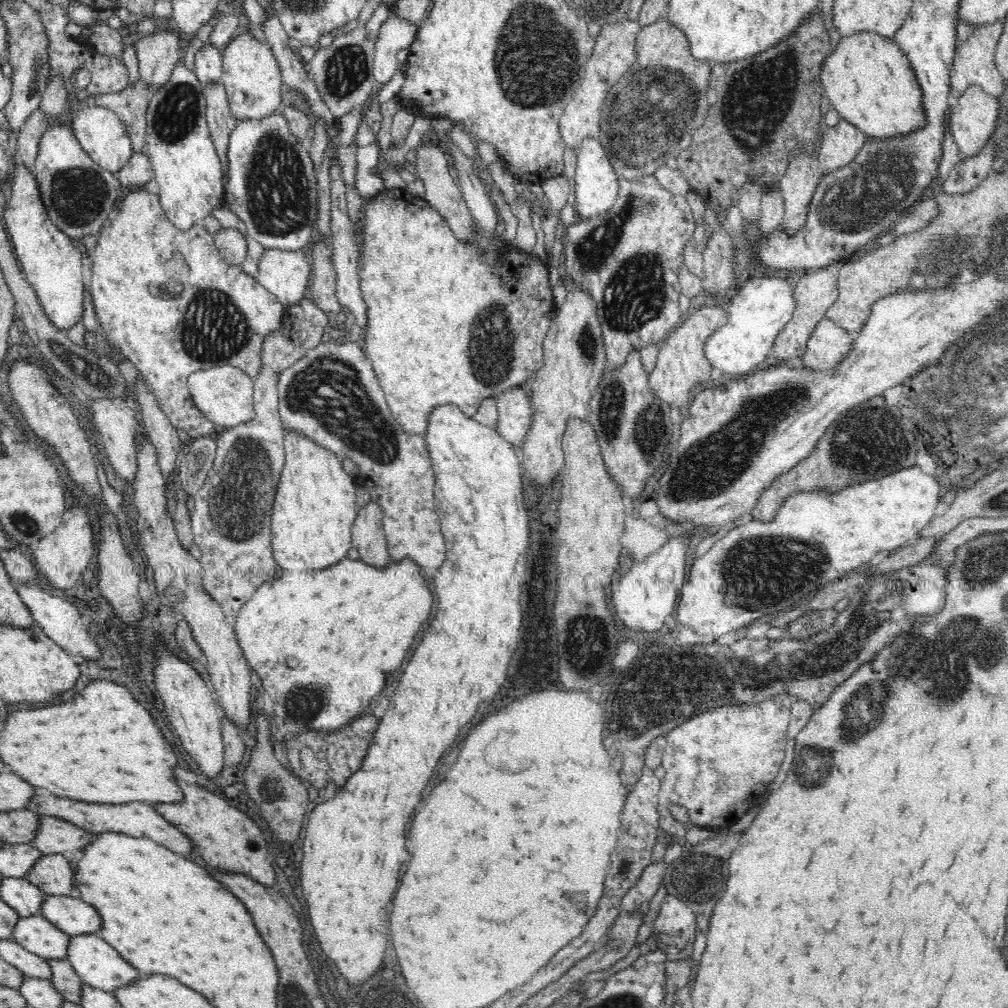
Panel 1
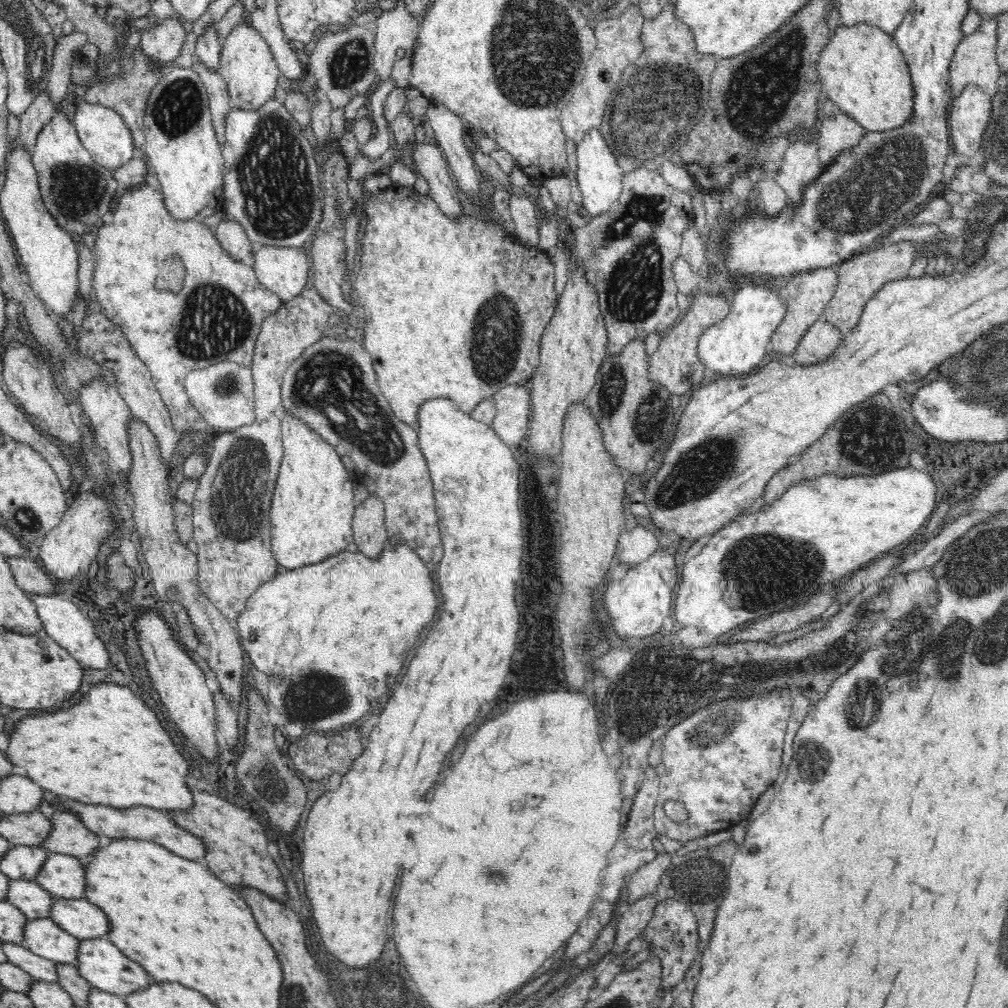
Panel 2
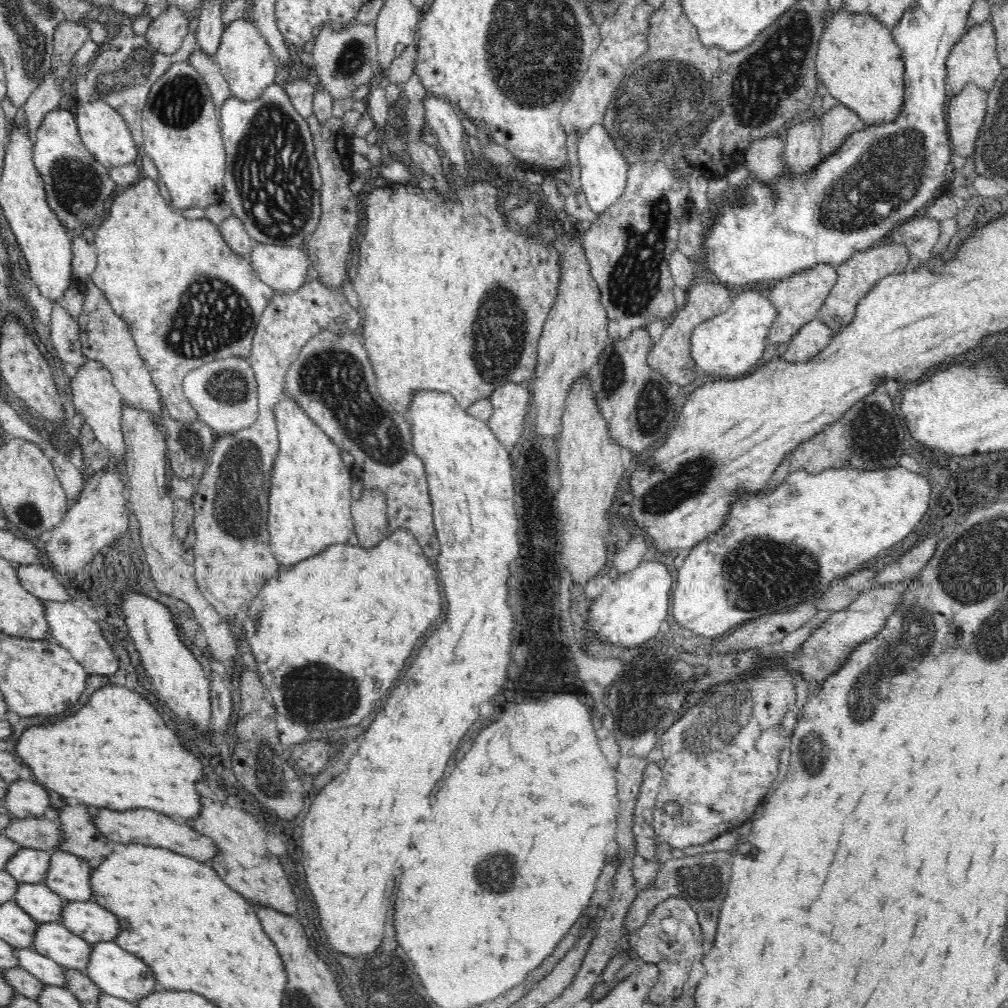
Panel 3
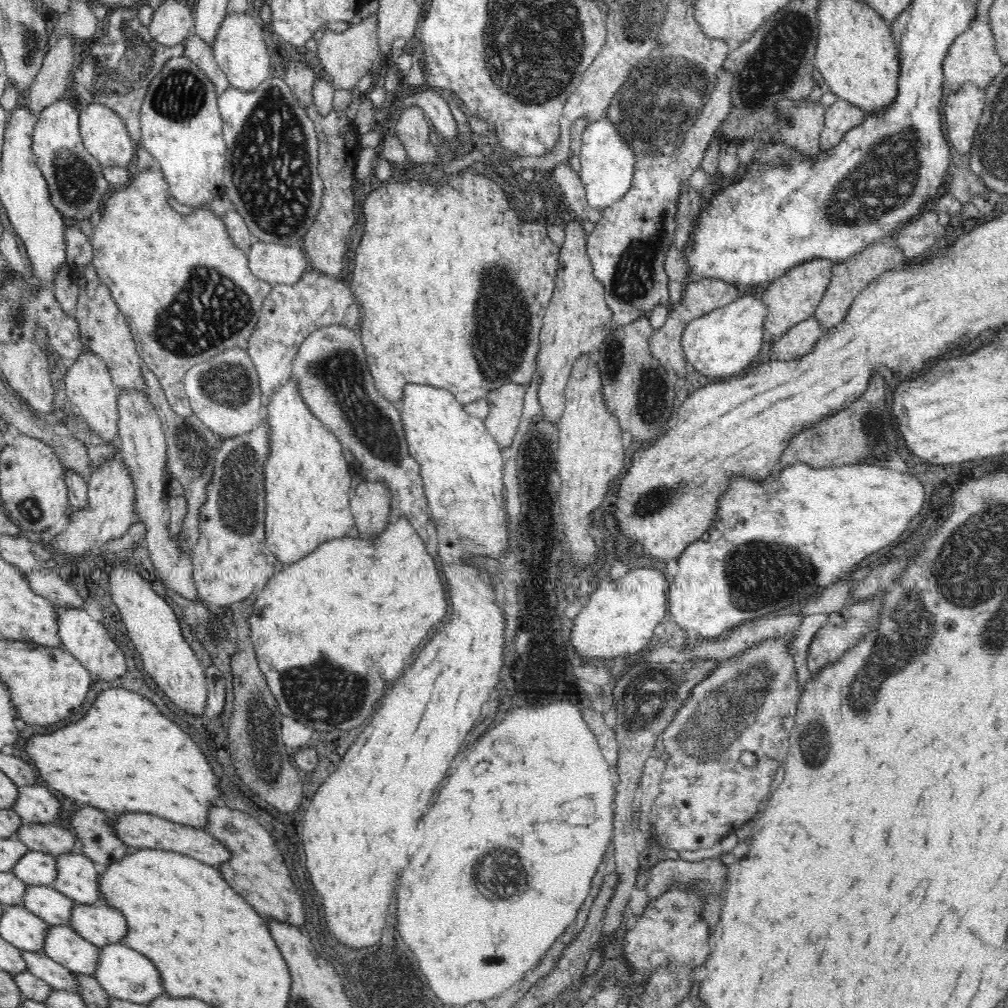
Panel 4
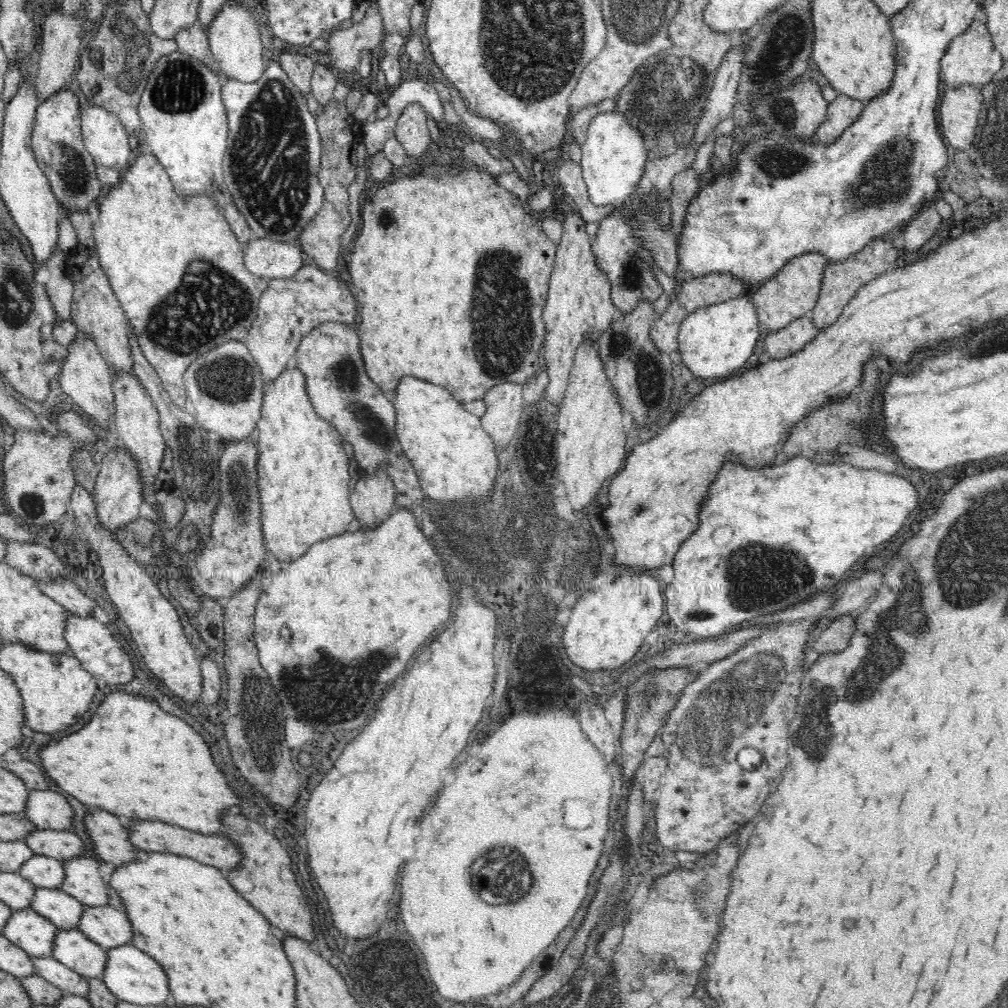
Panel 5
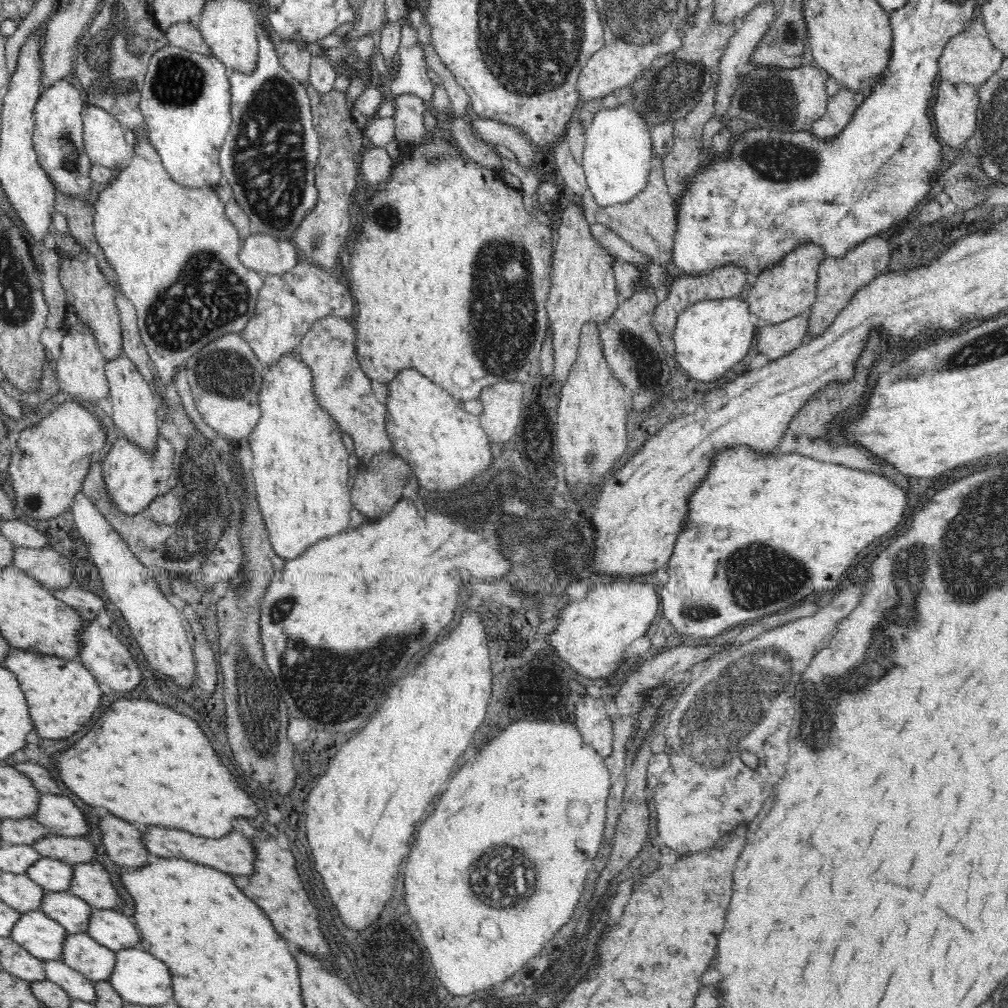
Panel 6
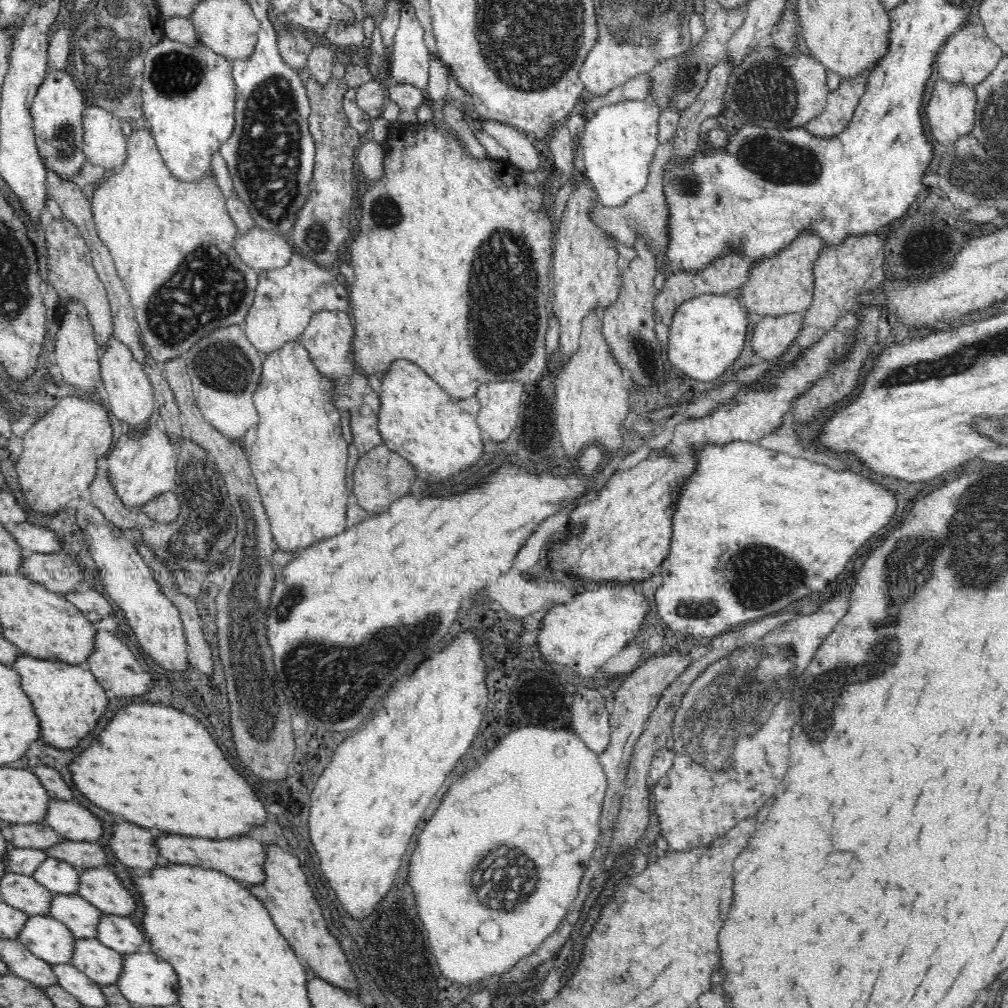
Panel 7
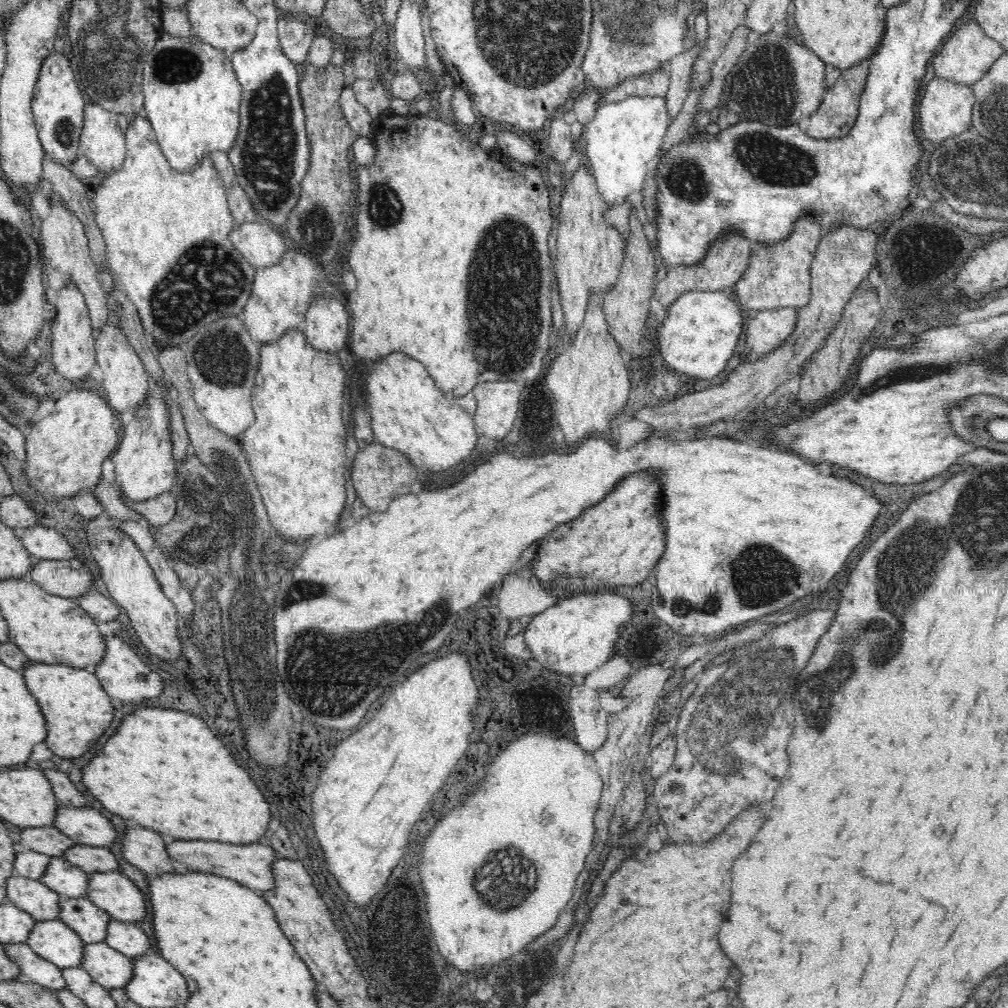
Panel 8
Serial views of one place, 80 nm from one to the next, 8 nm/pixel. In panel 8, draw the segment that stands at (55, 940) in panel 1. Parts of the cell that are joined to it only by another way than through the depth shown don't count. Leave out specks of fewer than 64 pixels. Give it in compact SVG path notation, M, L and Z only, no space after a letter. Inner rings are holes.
M105 942L84 943L80 968L104 988L120 988L132 980L132 959L113 950Z

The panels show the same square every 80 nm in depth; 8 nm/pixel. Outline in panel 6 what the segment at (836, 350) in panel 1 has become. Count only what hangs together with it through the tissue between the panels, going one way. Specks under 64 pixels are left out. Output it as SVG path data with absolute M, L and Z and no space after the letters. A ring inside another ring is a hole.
M802 314L777 325L762 327L756 338L756 346L770 361L778 360L804 344L808 334L808 315Z

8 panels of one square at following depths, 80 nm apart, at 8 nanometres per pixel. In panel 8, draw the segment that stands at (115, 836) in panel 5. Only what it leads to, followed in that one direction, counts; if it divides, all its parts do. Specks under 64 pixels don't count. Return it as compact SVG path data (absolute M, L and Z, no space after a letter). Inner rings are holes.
M137 824L126 826L120 840L121 856L143 874L156 875L178 871L166 853L166 836Z

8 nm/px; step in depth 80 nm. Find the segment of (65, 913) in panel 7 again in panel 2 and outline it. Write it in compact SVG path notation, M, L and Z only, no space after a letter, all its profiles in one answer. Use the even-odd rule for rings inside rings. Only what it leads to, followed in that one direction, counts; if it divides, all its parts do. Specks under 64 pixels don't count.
M8 880L6 900L27 919L49 918L54 896L31 880Z

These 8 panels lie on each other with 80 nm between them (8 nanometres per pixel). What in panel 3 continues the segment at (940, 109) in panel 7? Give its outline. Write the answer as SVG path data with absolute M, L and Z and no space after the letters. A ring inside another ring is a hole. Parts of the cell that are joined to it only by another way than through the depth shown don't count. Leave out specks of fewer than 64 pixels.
M974 83L964 88L948 102L947 132L953 152L973 157L976 141L987 113L988 93Z

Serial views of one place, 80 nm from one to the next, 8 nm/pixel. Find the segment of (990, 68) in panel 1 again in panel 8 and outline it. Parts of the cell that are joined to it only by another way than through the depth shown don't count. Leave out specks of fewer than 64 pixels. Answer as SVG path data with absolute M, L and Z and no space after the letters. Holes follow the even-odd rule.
M967 21L959 27L948 41L940 47L932 59L935 76L964 85L978 82L1002 56L1004 49L1001 44L990 38L979 26L978 22Z

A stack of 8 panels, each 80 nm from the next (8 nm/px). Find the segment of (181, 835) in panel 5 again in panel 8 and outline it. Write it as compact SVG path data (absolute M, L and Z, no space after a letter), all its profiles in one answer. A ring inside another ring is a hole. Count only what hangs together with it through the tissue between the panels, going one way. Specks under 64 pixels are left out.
M169 838L166 840L166 853L178 872L185 872L188 869L198 872L212 872L218 876L235 880L238 884L259 893L272 888L272 884L274 884L274 875L272 875L270 864L276 858L276 850L273 850L272 845L266 846L266 844L258 842L232 844L212 840Z

